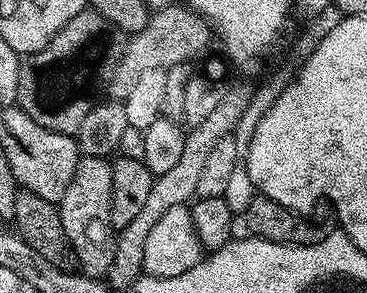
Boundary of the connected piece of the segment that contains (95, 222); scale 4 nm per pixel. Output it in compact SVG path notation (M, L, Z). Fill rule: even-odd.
M79 155L76 174L68 190L64 190L64 198L57 203L64 234L68 234L77 267L84 276L105 277L116 258L116 230L110 221L113 173L107 157Z

